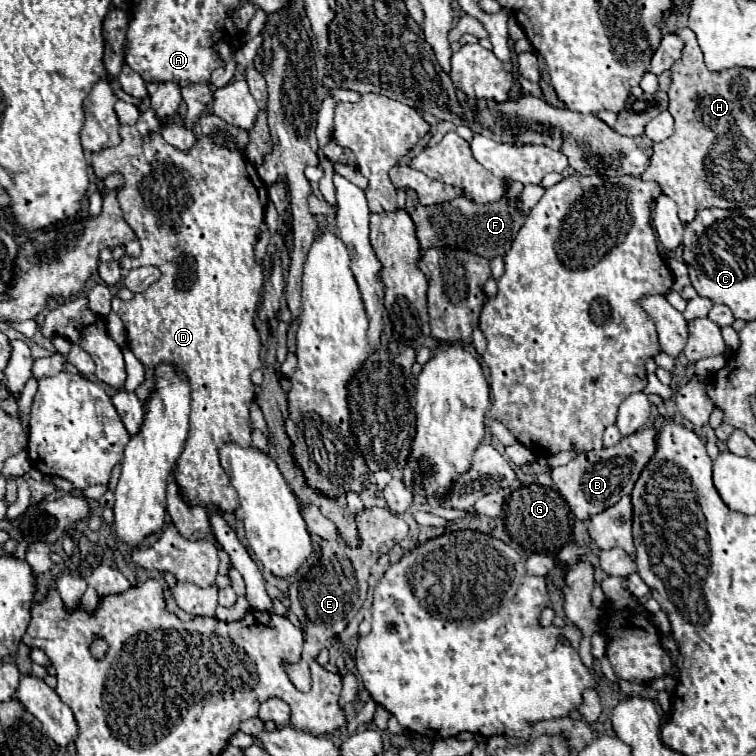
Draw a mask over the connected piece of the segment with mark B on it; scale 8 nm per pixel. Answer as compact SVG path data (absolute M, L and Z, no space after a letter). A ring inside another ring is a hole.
M641 429L629 437L623 437L615 447L603 447L599 451L585 451L571 459L567 465L553 467L551 479L557 491L565 497L575 519L591 519L593 515L605 511L613 503L621 499L621 495L629 495L633 491L635 481L639 479L643 467L657 451L657 429Z

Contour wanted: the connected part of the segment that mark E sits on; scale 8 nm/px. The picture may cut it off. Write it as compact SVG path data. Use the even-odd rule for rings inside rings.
M379 507L365 509L361 515L355 517L355 521L357 521L359 537L363 541L361 547L357 549L347 547L341 535L335 541L321 543L319 563L313 565L311 571L301 581L295 581L289 587L289 601L291 601L289 611L299 617L303 639L305 639L303 663L289 667L289 679L299 691L311 689L309 663L315 661L323 643L343 633L347 623L361 609L367 595L367 577L371 565L375 565L383 553L387 553L395 543L399 543L407 535L407 523L399 515L393 515L389 509L379 509Z

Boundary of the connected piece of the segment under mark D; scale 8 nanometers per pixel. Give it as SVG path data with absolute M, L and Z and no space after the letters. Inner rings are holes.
M149 109L141 113L141 119L133 127L123 125L119 133L123 137L121 145L93 153L91 165L95 175L101 179L111 173L121 173L125 177L117 199L143 251L137 259L121 257L121 267L131 269L155 265L163 273L157 283L149 285L143 293L135 293L133 299L113 299L113 311L121 317L127 331L127 345L145 367L145 381L135 389L135 395L141 403L147 399L147 387L151 387L155 379L155 367L163 363L175 365L187 375L191 387L191 429L185 451L177 463L175 481L187 505L235 513L239 507L239 497L227 473L219 465L219 449L225 443L251 447L249 405L255 397L251 373L253 369L261 369L261 341L253 323L263 289L263 269L255 263L253 251L269 193L255 167L241 151L235 151L233 145L219 147L211 139L199 139L193 151L187 153L169 147L169 143L161 139L161 133L157 133L157 119L153 119L153 111ZM147 133L151 133L149 139L145 139Z

